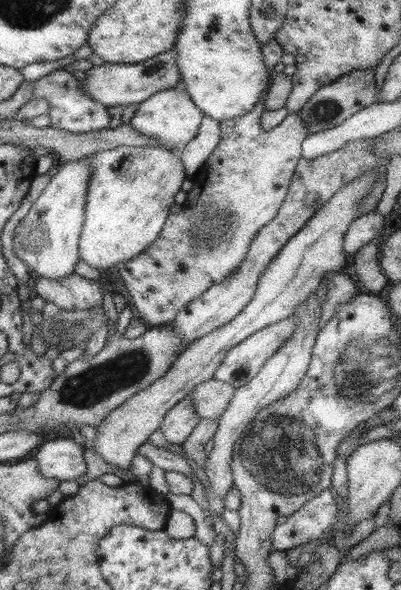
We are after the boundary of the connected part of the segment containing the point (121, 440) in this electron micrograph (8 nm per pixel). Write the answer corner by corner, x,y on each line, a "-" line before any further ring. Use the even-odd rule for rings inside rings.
367,171
361,177
354,178
353,182
349,182
347,186
340,188
321,206
314,214
303,224
303,228
296,234
293,234
287,243
279,250
279,253
271,260
271,263
265,268
260,275
256,284
256,289
251,300
239,311
230,322
215,330
211,330
202,338
197,338
189,343
185,350
182,350
177,358
173,361
171,368
167,370
161,378
152,382
147,388
131,395
125,402
110,410
104,419
96,426
96,435
93,442
89,446
101,456
101,458
109,464
110,468
125,472
129,466
131,459
136,455
138,446
141,446
148,440
148,436
159,428
164,414
174,405
189,394
198,384
213,379
213,373
219,366
225,353
229,352
239,342
243,342
245,338
254,334
257,330
273,325
278,321
288,318
299,306
300,302
305,302
310,294
313,294
320,286
320,280
329,273
344,271
349,266
350,257
343,252
343,236
351,222
357,217
357,209
359,209
359,201
369,193
369,188
373,186
378,174
375,171

